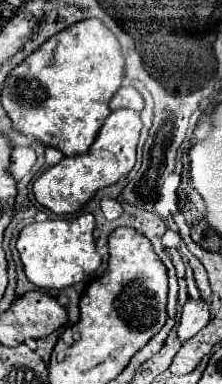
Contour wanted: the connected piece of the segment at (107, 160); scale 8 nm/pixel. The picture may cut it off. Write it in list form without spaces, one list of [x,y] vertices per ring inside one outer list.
[[[132,109],[112,111],[106,117],[94,143],[90,145],[88,153],[64,157],[60,163],[56,163],[54,167],[48,167],[34,181],[32,191],[34,191],[36,201],[58,215],[78,213],[82,205],[88,203],[96,195],[98,189],[114,185],[116,181],[120,181],[132,171],[134,161],[136,161],[136,145],[138,145],[140,129],[142,129],[142,121],[140,121],[138,111],[132,111]]]

